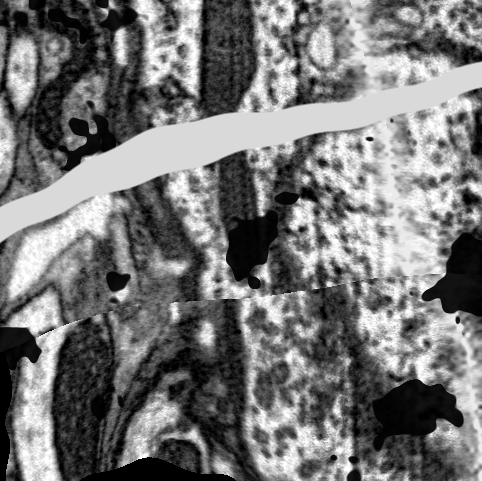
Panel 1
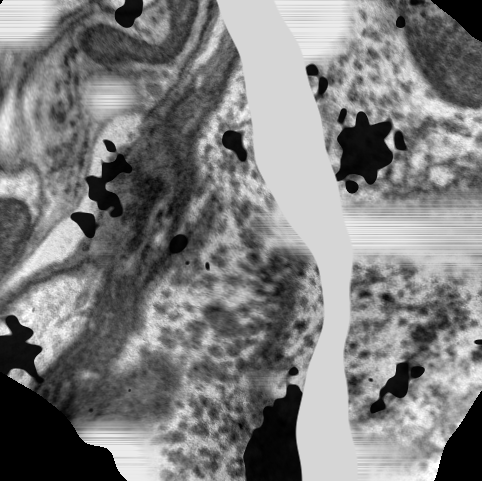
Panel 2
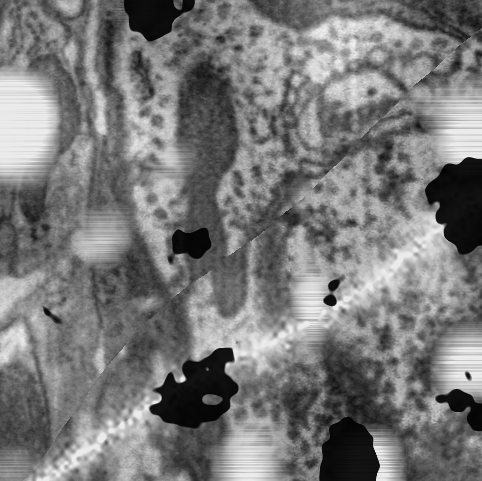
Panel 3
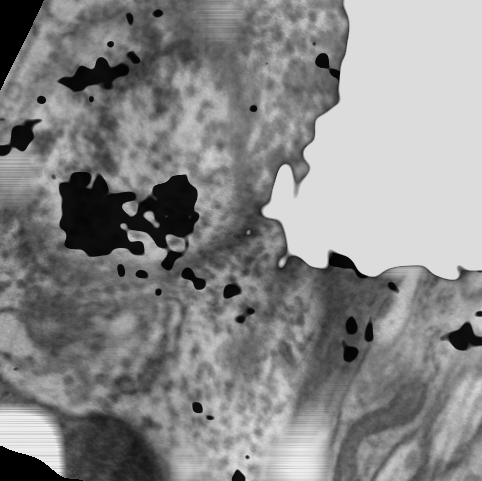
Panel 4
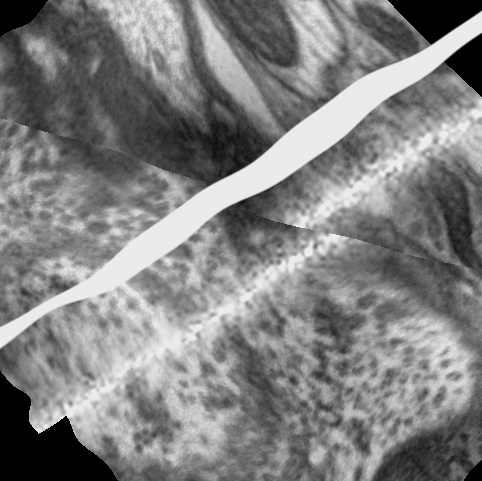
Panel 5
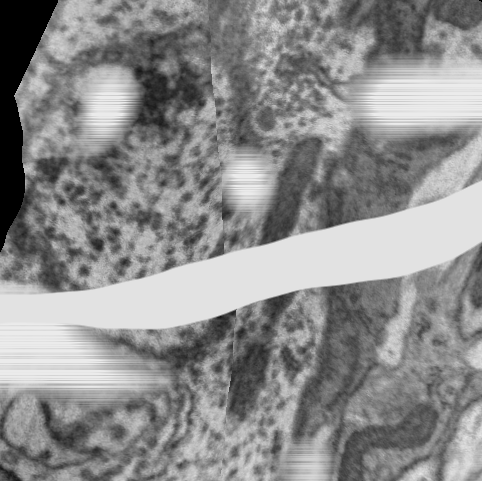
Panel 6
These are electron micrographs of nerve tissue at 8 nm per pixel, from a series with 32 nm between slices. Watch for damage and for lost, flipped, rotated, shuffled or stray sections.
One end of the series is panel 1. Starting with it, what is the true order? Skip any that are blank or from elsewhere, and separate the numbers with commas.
1, 3, 6, 4, 2, 5

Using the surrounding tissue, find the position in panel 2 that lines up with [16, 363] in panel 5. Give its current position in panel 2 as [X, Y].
[424, 427]

